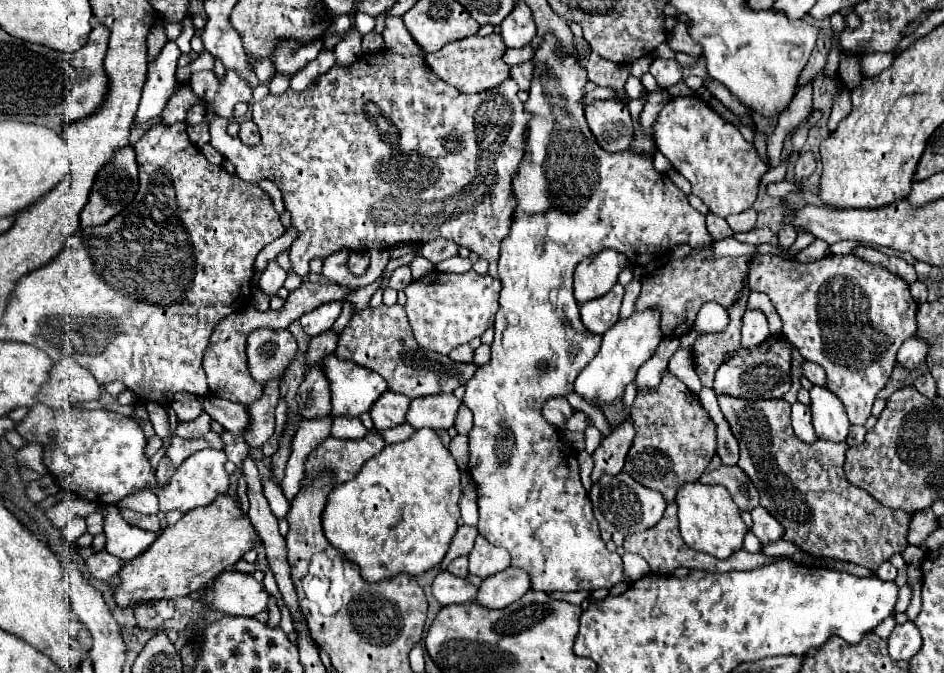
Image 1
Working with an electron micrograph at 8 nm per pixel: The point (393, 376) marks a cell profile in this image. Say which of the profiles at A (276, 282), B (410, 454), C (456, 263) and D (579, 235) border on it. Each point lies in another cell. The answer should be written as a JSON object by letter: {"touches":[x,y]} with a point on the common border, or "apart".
{"A":"apart","B":"apart","C":"apart","D":{"touches":[472,376]}}

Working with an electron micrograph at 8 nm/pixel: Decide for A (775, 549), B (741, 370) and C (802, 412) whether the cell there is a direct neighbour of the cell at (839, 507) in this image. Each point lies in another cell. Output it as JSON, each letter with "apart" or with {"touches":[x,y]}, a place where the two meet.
{"A":{"touches":[793,543]},"B":{"touches":[748,400]},"C":{"touches":[794,430]}}

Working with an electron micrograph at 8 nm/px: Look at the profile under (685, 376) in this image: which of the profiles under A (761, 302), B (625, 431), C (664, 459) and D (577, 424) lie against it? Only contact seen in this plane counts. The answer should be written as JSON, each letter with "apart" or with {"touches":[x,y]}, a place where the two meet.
{"A":"apart","B":"apart","C":{"touches":[682,381]},"D":"apart"}

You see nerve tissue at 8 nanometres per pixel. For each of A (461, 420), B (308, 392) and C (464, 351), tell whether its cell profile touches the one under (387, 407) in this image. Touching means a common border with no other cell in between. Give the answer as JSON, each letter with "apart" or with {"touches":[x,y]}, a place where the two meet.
{"A":"apart","B":"apart","C":"apart"}

